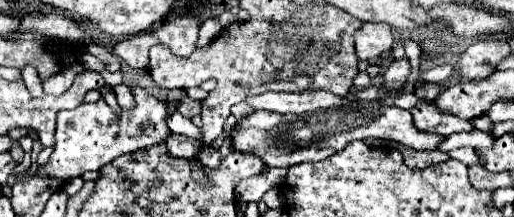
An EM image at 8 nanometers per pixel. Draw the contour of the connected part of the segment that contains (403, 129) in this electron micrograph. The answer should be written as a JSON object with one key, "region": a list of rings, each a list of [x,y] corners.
{"region":[[[374,101],[354,103],[354,107],[322,109],[316,113],[310,111],[306,115],[254,111],[234,131],[232,147],[258,155],[266,167],[292,167],[306,161],[326,159],[330,153],[344,149],[350,141],[366,137],[398,141],[406,147],[412,147],[414,151],[430,151],[442,141],[440,135],[426,135],[422,131],[416,131],[410,111],[398,107],[382,107],[378,101]]]}

